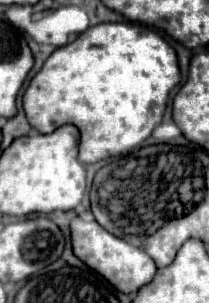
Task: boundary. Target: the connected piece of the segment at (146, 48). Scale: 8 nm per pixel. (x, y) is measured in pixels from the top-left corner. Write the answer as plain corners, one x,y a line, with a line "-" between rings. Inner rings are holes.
100,23
100,25
94,25
94,27
86,29
84,33
80,33
72,43
68,43
64,47
58,47
46,59
46,63
42,65
42,69
30,79
30,85
26,87
24,97
22,97
22,107
24,107
26,119
32,125
32,129
34,129
34,123
36,123
36,127
40,129
40,133
48,133
50,129
54,129
58,125
64,125
64,123
76,125
80,129
80,153
78,153
78,159
82,163
98,163
98,161
108,159
108,157
114,157
114,155
126,155
126,153
138,149
142,145
142,141
150,137
150,133
154,131
154,127
162,121
168,95
170,95
172,87
178,85
178,81
180,81
180,69
178,69
176,53
174,53
174,49
156,31
152,31
146,25
138,25
138,23

